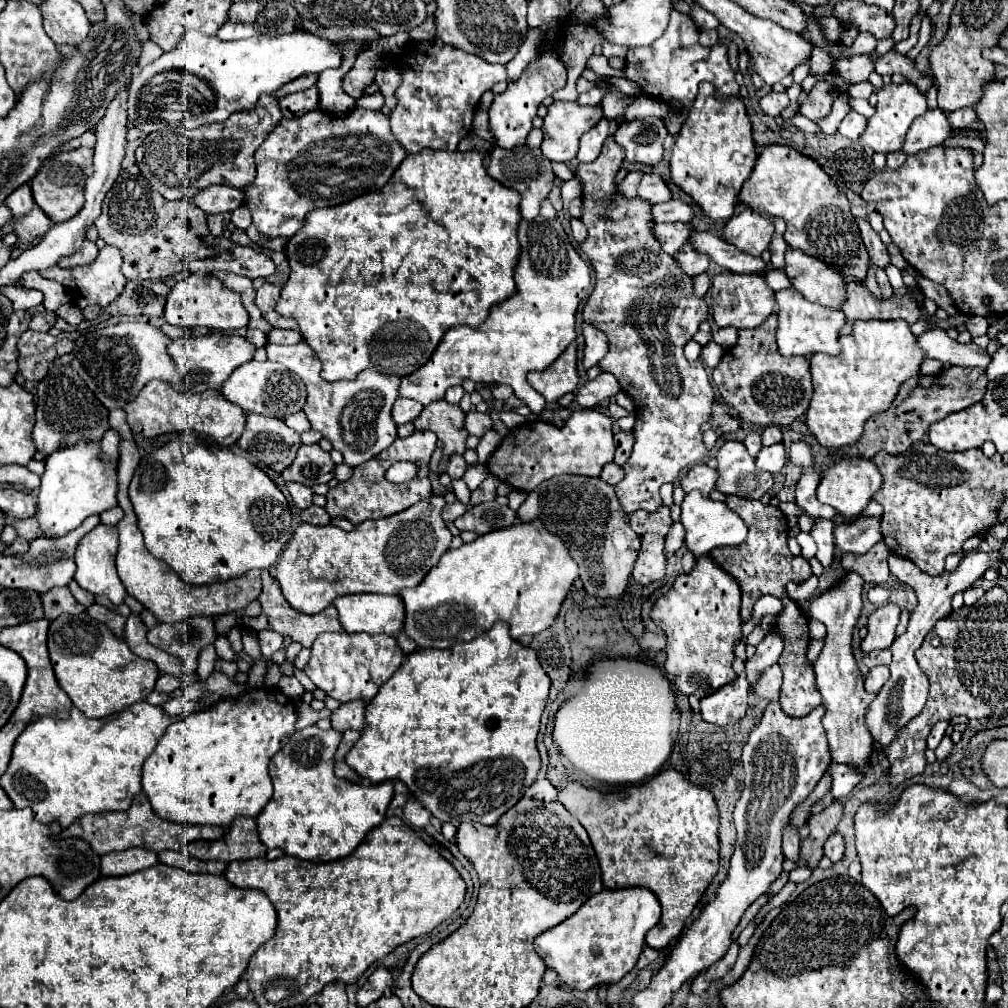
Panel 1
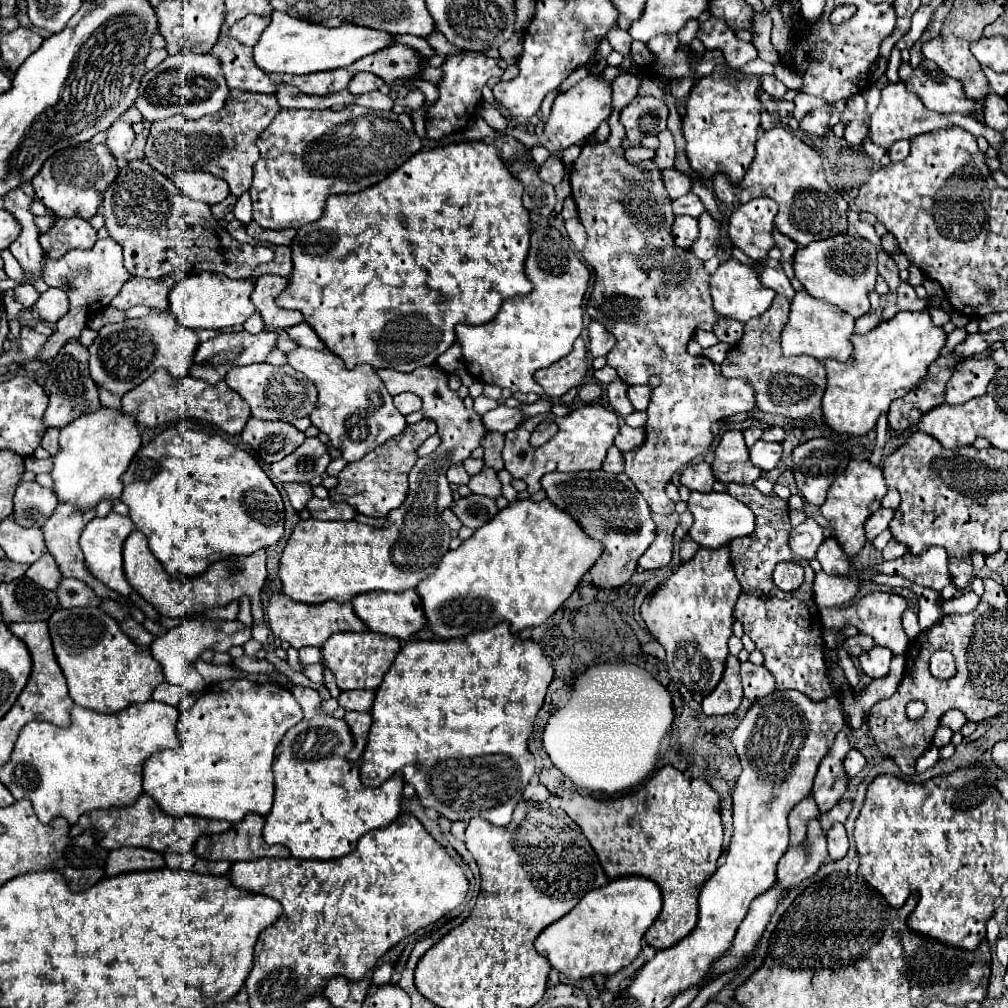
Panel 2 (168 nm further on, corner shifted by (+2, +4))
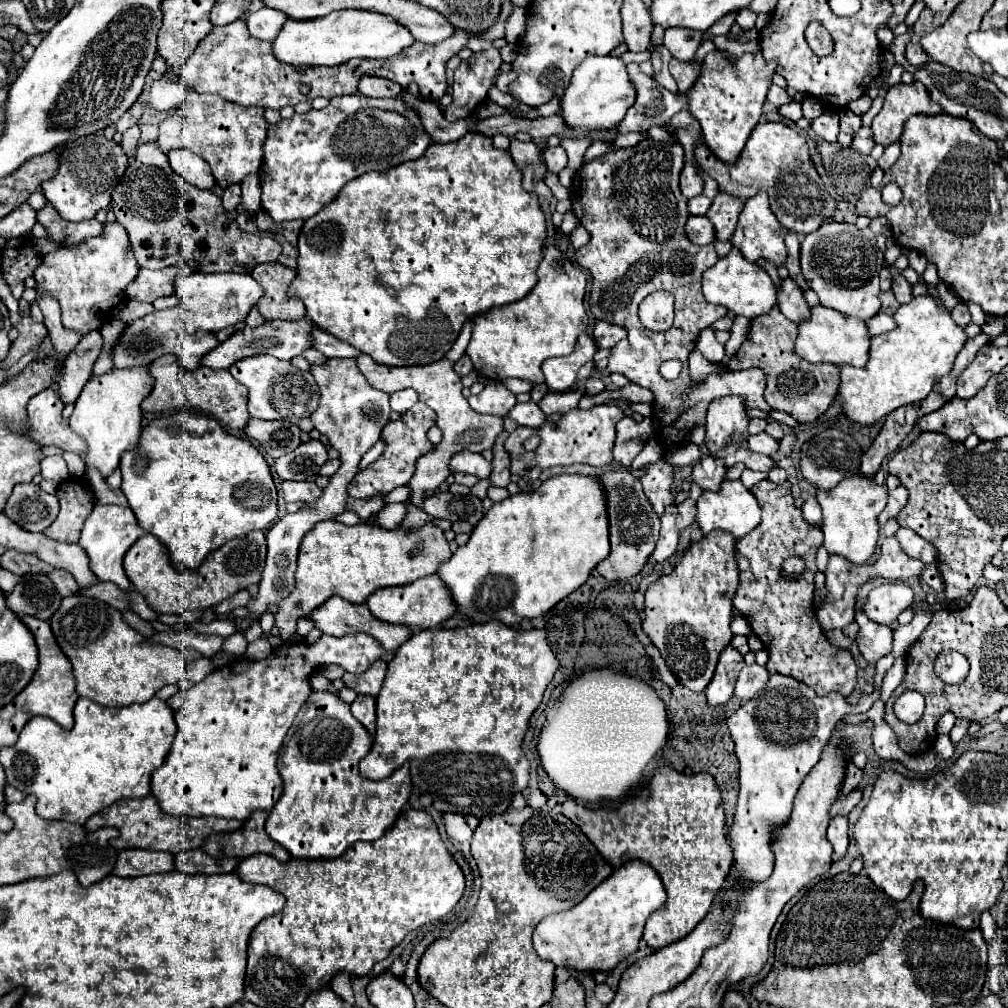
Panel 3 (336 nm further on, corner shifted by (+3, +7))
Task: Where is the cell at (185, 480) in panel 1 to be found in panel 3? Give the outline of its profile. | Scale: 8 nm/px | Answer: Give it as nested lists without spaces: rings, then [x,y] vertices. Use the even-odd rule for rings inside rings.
[[[166,417],[164,423],[162,419],[158,421],[152,421],[146,429],[142,429],[142,435],[140,435],[140,443],[138,447],[134,447],[132,451],[126,451],[122,455],[122,461],[120,461],[120,471],[122,471],[122,493],[126,495],[128,499],[128,505],[130,509],[134,511],[138,523],[142,529],[146,529],[148,533],[154,533],[158,537],[158,541],[168,549],[171,560],[174,564],[182,563],[188,569],[196,569],[200,567],[200,563],[206,559],[206,555],[210,551],[216,551],[218,547],[222,547],[226,541],[230,539],[236,539],[240,535],[248,535],[248,531],[268,531],[278,515],[278,503],[276,503],[276,487],[274,487],[274,481],[272,481],[272,475],[270,475],[270,469],[268,469],[268,463],[264,461],[262,453],[246,439],[240,439],[240,437],[234,437],[230,433],[226,433],[218,421],[214,421],[212,417],[174,417],[172,423],[170,419]]]

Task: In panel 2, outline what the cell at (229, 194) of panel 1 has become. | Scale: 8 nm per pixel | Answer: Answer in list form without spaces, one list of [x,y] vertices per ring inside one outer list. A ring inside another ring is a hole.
[[[177,170],[175,184],[193,200],[201,200],[209,206],[219,204],[229,196],[229,186],[225,180],[207,174],[207,172],[193,172],[193,170]]]

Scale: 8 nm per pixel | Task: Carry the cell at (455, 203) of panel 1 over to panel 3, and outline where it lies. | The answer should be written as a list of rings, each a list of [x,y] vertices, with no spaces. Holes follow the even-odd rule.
[[[470,131],[470,133],[466,133],[462,139],[458,139],[458,141],[454,141],[454,143],[444,143],[444,145],[432,143],[432,145],[426,149],[426,153],[424,153],[420,159],[416,159],[416,161],[400,163],[400,167],[392,167],[392,169],[388,169],[388,171],[384,171],[384,173],[368,173],[368,175],[362,175],[360,179],[348,183],[348,187],[344,187],[344,191],[340,191],[340,195],[338,195],[332,203],[328,203],[328,207],[324,207],[324,211],[320,211],[320,215],[314,215],[312,219],[304,221],[304,227],[302,227],[302,231],[300,231],[300,237],[298,237],[298,273],[296,273],[294,281],[290,283],[288,297],[300,299],[300,301],[304,303],[304,307],[306,307],[308,317],[310,317],[322,331],[328,331],[330,335],[334,335],[334,337],[338,337],[338,339],[350,343],[350,345],[356,347],[360,353],[370,355],[376,363],[384,363],[384,365],[426,365],[426,363],[434,363],[434,361],[442,359],[442,357],[446,355],[446,351],[450,351],[450,347],[452,347],[452,343],[456,341],[456,337],[458,337],[462,325],[464,325],[472,315],[486,313],[486,311],[490,311],[492,307],[502,307],[502,305],[514,303],[514,301],[518,301],[518,299],[524,299],[524,297],[528,295],[528,291],[532,291],[532,287],[536,285],[536,267],[538,267],[540,259],[542,259],[544,239],[546,239],[546,221],[544,221],[544,215],[542,215],[542,211],[540,211],[538,199],[522,189],[522,173],[520,173],[518,167],[514,165],[510,153],[504,151],[504,149],[492,147],[492,139],[490,139],[490,137],[486,137],[486,135],[482,135],[482,133]]]

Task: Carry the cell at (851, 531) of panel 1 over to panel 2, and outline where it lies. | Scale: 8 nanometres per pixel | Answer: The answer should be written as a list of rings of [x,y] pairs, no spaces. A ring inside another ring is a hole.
[[[879,508],[879,510],[869,518],[869,522],[865,524],[865,532],[867,532],[869,542],[875,540],[875,536],[881,534],[881,532],[889,526],[889,522],[893,520],[893,514],[895,514],[893,508]]]

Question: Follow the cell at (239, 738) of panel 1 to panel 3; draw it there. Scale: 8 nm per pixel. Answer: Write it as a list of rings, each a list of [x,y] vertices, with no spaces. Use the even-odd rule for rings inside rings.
[[[350,633],[344,637],[322,635],[314,645],[284,643],[282,647],[274,649],[270,657],[262,661],[238,659],[232,665],[212,671],[204,681],[196,683],[186,693],[184,707],[176,711],[176,723],[178,723],[176,739],[164,763],[152,773],[150,789],[160,809],[166,811],[168,815],[186,815],[186,817],[214,815],[238,821],[246,821],[248,815],[256,809],[270,811],[282,793],[282,779],[276,769],[278,751],[296,713],[312,693],[306,679],[314,673],[316,665],[320,667],[326,663],[334,663],[348,673],[360,675],[368,671],[368,667],[372,667],[376,659],[384,657],[386,657],[384,647],[380,647],[380,643],[370,635],[364,633]]]

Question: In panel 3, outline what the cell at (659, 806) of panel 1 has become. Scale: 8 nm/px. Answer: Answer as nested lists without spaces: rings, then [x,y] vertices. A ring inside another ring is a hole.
[[[662,765],[650,779],[646,793],[626,799],[616,809],[590,809],[578,805],[574,799],[566,799],[562,813],[584,831],[614,869],[626,861],[640,859],[660,875],[668,901],[650,915],[644,927],[644,941],[652,949],[662,949],[684,939],[706,917],[732,863],[722,799],[712,775],[694,773],[686,777]]]

